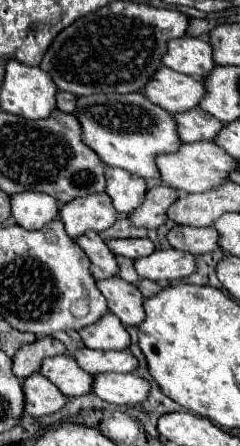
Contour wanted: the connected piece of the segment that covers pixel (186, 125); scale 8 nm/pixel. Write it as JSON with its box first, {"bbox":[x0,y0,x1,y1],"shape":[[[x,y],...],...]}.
{"bbox":[175,108,223,142],"shape":[[[193,108],[183,114],[175,114],[175,120],[177,120],[181,142],[215,140],[217,132],[223,128],[221,120],[217,120],[215,116],[209,116],[199,108]]]}

